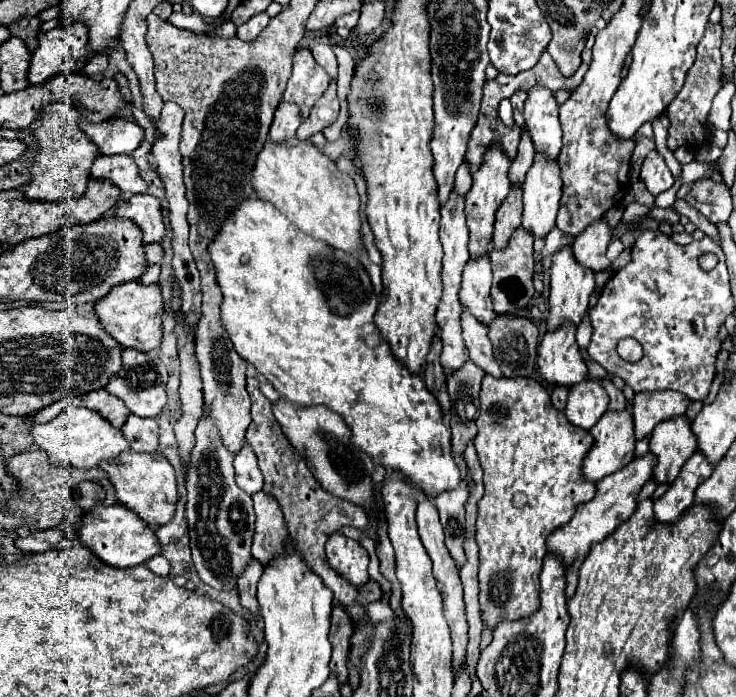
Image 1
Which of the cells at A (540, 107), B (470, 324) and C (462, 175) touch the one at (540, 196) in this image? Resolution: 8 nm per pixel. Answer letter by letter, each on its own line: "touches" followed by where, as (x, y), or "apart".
A: touches (546, 154)
B: apart
C: apart

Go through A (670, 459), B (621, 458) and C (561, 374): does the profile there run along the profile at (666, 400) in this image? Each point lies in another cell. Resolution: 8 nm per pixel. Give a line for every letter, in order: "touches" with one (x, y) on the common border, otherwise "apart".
A: touches (665, 420)
B: touches (633, 423)
C: apart

